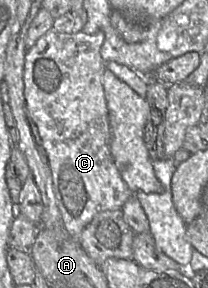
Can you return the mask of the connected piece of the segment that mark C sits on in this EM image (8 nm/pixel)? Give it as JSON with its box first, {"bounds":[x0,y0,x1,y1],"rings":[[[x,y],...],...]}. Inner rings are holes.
{"bounds":[24,28,134,244],"rings":[[[53,28],[28,49],[24,96],[37,126],[52,174],[56,203],[66,230],[79,244],[83,229],[96,214],[120,210],[134,192],[122,179],[110,152],[110,123],[102,84],[106,69],[100,48],[104,33],[68,34]]]}

